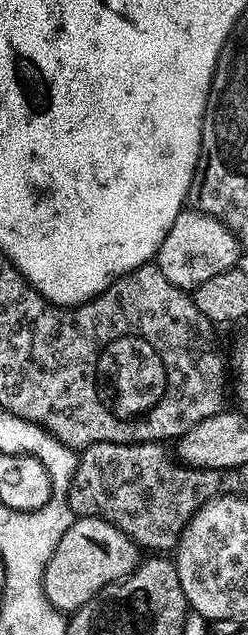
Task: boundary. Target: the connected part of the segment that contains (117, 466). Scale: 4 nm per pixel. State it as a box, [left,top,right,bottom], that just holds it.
[69,442,223,552]

